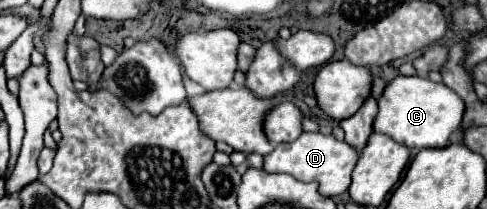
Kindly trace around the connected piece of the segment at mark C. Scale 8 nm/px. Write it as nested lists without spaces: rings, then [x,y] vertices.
[[[398,75],[384,87],[378,99],[378,115],[374,117],[374,131],[390,135],[394,141],[406,147],[418,147],[418,149],[444,147],[448,145],[450,133],[460,127],[462,115],[464,115],[462,99],[444,83],[432,83],[430,79],[422,79],[418,75],[412,77]]]

